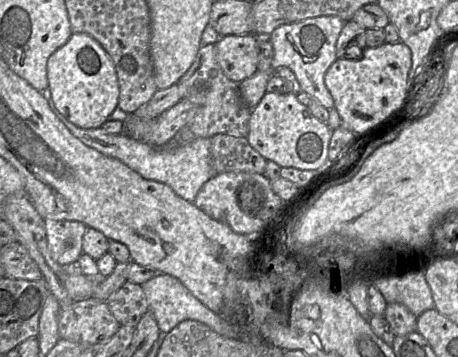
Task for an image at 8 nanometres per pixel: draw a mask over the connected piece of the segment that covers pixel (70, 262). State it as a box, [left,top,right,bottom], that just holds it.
[44,221,87,266]

